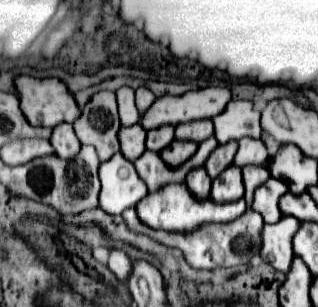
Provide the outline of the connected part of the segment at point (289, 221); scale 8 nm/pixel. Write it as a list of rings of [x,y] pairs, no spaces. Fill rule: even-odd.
[[[282,216],[280,224],[264,224],[262,230],[262,250],[260,256],[268,260],[278,272],[288,274],[288,268],[292,266],[294,252],[292,252],[292,236],[296,234],[296,228],[300,228],[300,220],[292,216]]]

